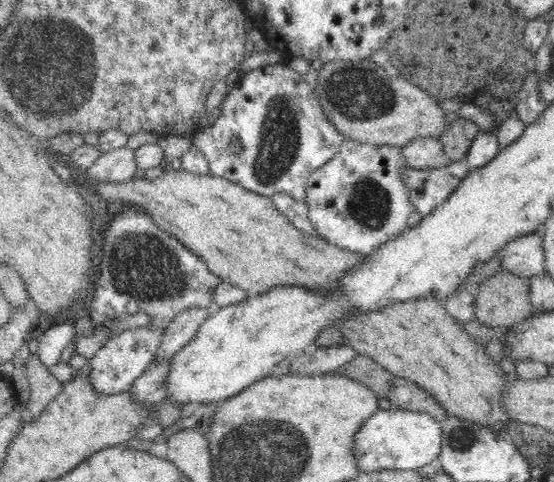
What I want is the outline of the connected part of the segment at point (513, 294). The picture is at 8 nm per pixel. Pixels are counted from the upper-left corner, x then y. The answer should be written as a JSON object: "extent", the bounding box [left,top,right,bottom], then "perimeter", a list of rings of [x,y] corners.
{"extent":[475,269,533,330],"perimeter":[[[504,269],[479,284],[475,317],[491,328],[508,330],[533,315],[527,278],[510,276]]]}

